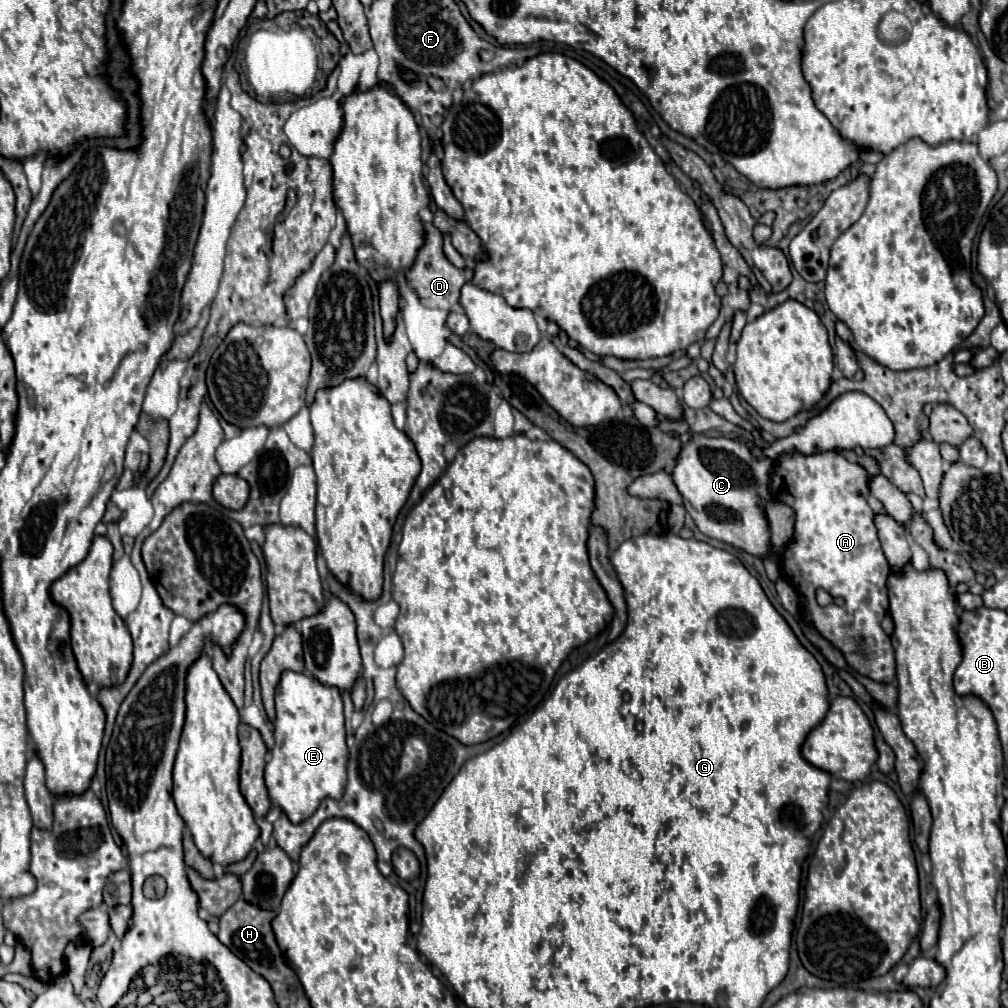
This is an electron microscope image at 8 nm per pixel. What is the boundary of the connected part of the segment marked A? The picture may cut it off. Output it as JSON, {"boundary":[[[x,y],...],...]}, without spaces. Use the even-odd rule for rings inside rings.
{"boundary":[[[818,451],[816,455],[786,453],[774,465],[770,491],[778,501],[788,503],[796,513],[794,539],[786,545],[782,555],[782,565],[786,567],[786,571],[782,571],[782,577],[794,585],[800,595],[806,597],[806,621],[810,621],[822,637],[826,637],[844,653],[848,665],[854,671],[878,683],[890,683],[896,675],[894,649],[890,637],[880,627],[884,615],[888,613],[886,577],[890,573],[890,565],[880,549],[878,533],[874,527],[874,513],[868,507],[866,499],[860,497],[860,493],[868,493],[868,481],[870,475],[866,469],[862,469],[858,463],[848,463],[842,455],[838,455],[838,451]],[[818,589],[826,589],[832,595],[834,603],[820,607],[816,601]]]}

